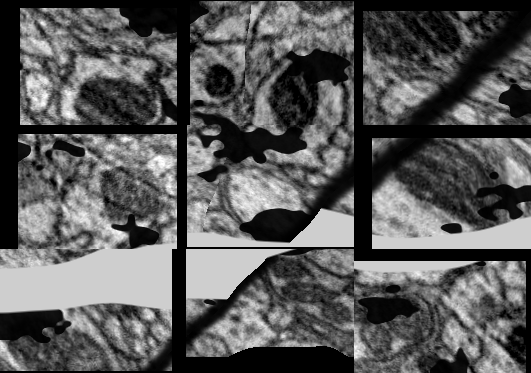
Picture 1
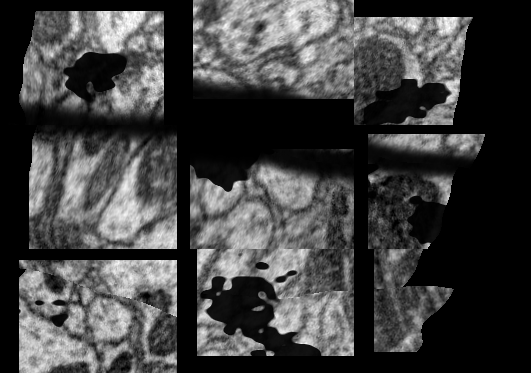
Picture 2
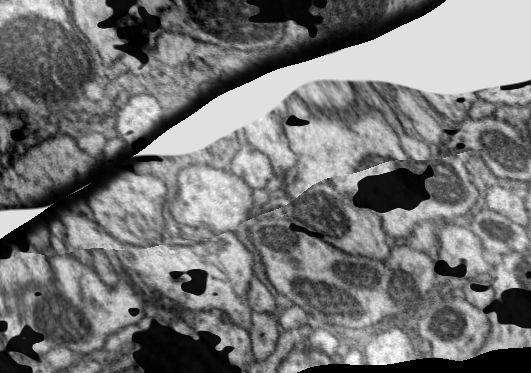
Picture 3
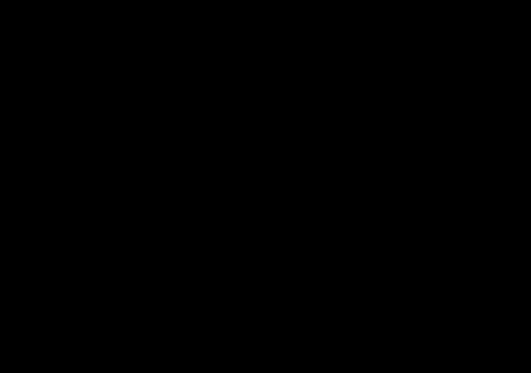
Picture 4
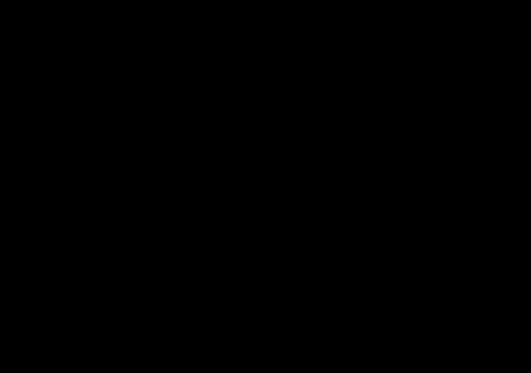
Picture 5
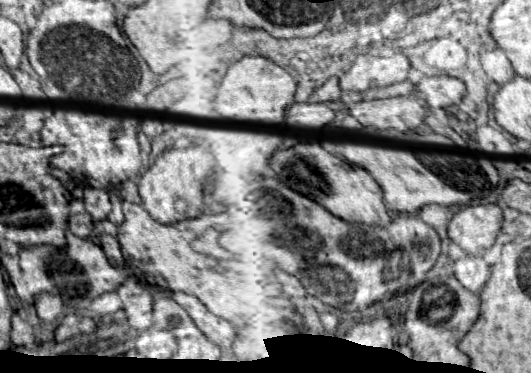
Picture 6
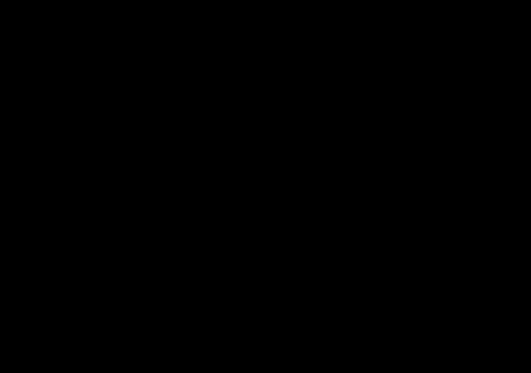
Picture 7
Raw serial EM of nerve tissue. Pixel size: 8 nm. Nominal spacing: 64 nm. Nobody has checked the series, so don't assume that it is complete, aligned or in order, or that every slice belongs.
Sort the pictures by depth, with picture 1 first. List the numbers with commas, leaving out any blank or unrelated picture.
1, 6, 3, 2

